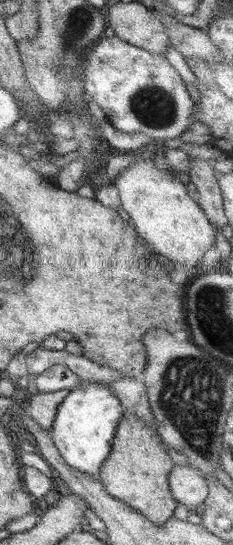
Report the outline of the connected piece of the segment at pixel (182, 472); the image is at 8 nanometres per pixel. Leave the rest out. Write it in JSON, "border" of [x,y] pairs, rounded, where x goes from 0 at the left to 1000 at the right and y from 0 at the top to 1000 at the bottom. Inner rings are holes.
{"border":[[[747,853],[721,870],[730,903],[760,923],[837,939],[841,932],[888,919],[893,892],[876,873],[815,853]]]}

